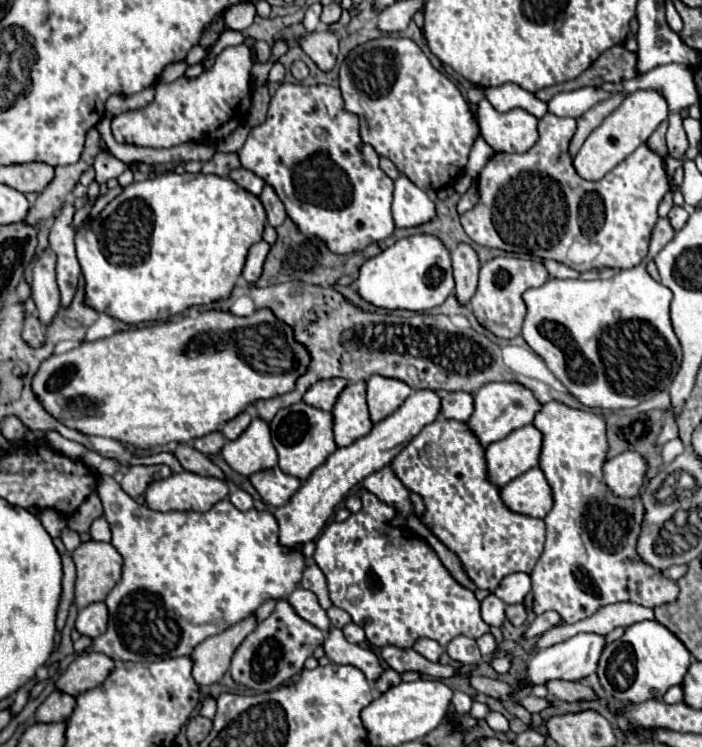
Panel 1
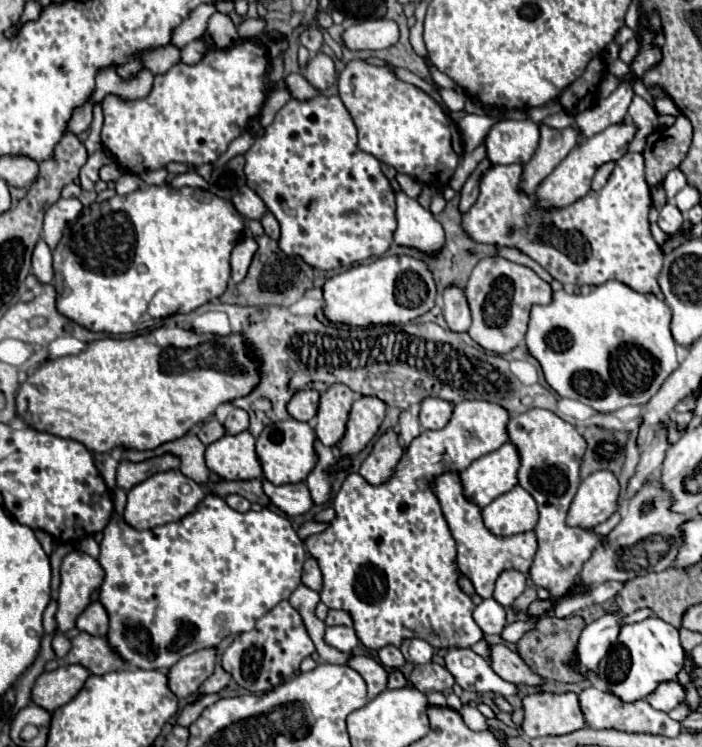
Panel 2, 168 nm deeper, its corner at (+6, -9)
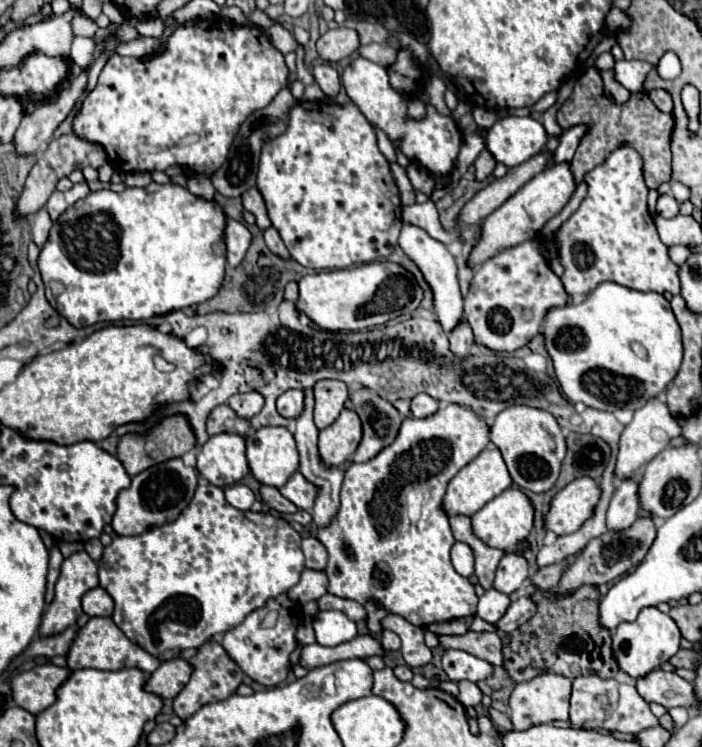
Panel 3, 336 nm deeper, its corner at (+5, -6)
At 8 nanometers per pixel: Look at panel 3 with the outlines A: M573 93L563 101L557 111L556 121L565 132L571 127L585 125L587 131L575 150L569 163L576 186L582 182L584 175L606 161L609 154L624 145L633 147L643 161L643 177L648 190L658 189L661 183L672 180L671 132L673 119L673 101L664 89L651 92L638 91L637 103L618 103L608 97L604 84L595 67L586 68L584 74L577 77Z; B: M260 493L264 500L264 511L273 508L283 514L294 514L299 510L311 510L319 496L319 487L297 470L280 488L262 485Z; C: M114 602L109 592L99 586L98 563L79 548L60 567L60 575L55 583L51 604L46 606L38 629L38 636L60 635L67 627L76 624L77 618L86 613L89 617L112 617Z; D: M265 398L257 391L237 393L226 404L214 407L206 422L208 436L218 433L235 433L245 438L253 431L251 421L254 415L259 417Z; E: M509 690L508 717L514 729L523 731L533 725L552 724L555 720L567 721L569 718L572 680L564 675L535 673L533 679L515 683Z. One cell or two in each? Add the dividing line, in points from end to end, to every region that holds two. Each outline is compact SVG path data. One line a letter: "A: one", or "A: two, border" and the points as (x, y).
A: two, border (648, 92), (648, 97), (656, 106), (671, 114)
B: two, border (280, 488), (279, 491), (300, 509)
C: two, border (98, 586), (94, 586), (81, 598), (83, 612)
D: two, border (226, 403), (239, 415), (249, 420)
E: one

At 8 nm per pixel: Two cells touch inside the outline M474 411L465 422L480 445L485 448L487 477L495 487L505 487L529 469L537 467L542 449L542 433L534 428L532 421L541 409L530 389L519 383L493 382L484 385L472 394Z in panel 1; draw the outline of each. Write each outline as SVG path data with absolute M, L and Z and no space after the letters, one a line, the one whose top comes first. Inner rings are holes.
M493 382L484 385L472 394L474 411L465 422L467 429L473 433L482 447L486 448L495 441L500 441L512 431L531 425L534 416L541 409L541 404L534 398L530 389L519 383Z
M525 425L488 445L484 451L487 477L495 487L505 487L529 469L537 467L542 449L542 433Z

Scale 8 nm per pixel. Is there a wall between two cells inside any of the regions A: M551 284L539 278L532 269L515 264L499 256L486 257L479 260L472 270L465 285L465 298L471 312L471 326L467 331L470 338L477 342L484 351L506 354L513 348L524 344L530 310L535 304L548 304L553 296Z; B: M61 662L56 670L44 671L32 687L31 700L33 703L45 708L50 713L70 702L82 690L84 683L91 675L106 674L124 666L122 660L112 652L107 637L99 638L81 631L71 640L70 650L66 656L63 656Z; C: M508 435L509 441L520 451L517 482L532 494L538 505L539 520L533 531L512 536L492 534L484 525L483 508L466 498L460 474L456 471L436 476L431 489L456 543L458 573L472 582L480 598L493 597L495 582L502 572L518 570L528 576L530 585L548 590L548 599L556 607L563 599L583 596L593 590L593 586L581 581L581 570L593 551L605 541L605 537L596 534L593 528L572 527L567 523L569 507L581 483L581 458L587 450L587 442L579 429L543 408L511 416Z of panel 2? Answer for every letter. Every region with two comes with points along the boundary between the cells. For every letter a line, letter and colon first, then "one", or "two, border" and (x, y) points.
A: one
B: two, border (61, 663), (79, 663), (92, 674)
C: two, border (533, 530), (537, 549), (529, 565), (528, 575)

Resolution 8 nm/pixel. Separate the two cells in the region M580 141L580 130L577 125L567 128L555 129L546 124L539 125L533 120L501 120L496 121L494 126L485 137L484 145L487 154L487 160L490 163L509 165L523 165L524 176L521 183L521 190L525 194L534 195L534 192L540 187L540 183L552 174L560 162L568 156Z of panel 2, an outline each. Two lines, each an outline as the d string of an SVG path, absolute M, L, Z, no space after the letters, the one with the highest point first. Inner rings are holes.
M499 119L485 137L487 160L493 165L527 164L539 141L539 124L533 120Z
M542 124L539 129L540 141L536 153L527 164L523 164L521 190L530 195L534 195L540 183L552 174L580 141L580 130L577 130L576 124L557 130Z

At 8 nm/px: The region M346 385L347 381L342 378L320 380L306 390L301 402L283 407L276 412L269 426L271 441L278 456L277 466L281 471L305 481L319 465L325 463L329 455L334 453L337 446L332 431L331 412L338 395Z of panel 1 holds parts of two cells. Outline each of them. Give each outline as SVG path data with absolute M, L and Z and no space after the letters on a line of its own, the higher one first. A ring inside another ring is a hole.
M342 378L320 380L306 390L301 402L315 407L315 409L332 412L338 395L346 385L347 381Z
M298 402L278 410L269 426L271 441L278 456L278 468L300 481L308 479L312 472L319 465L323 465L326 458L337 449L332 431L331 412L315 409L304 402Z

